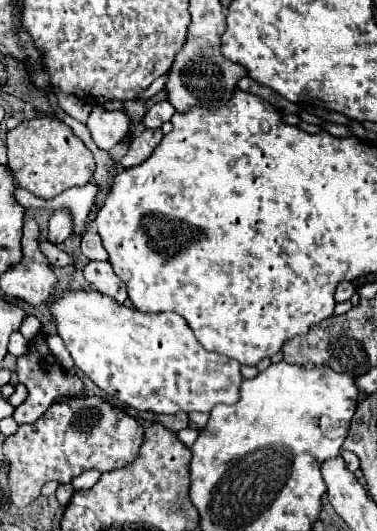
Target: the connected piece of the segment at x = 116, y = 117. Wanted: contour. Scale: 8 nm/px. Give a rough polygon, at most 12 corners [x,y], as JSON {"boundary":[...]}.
{"boundary":[[95,106],[87,126],[101,150],[129,132],[123,110]]}

